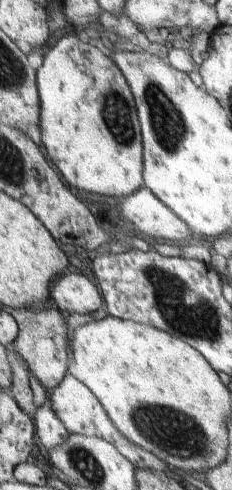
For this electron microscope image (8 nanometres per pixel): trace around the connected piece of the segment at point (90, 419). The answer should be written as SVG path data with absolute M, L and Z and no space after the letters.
M68 374L60 385L50 391L50 401L58 417L66 424L70 432L77 434L94 435L112 442L137 468L142 469L163 469L169 471L168 464L156 453L152 453L142 446L131 442L112 421L108 412L104 409L103 403L96 397L96 394L74 374Z

